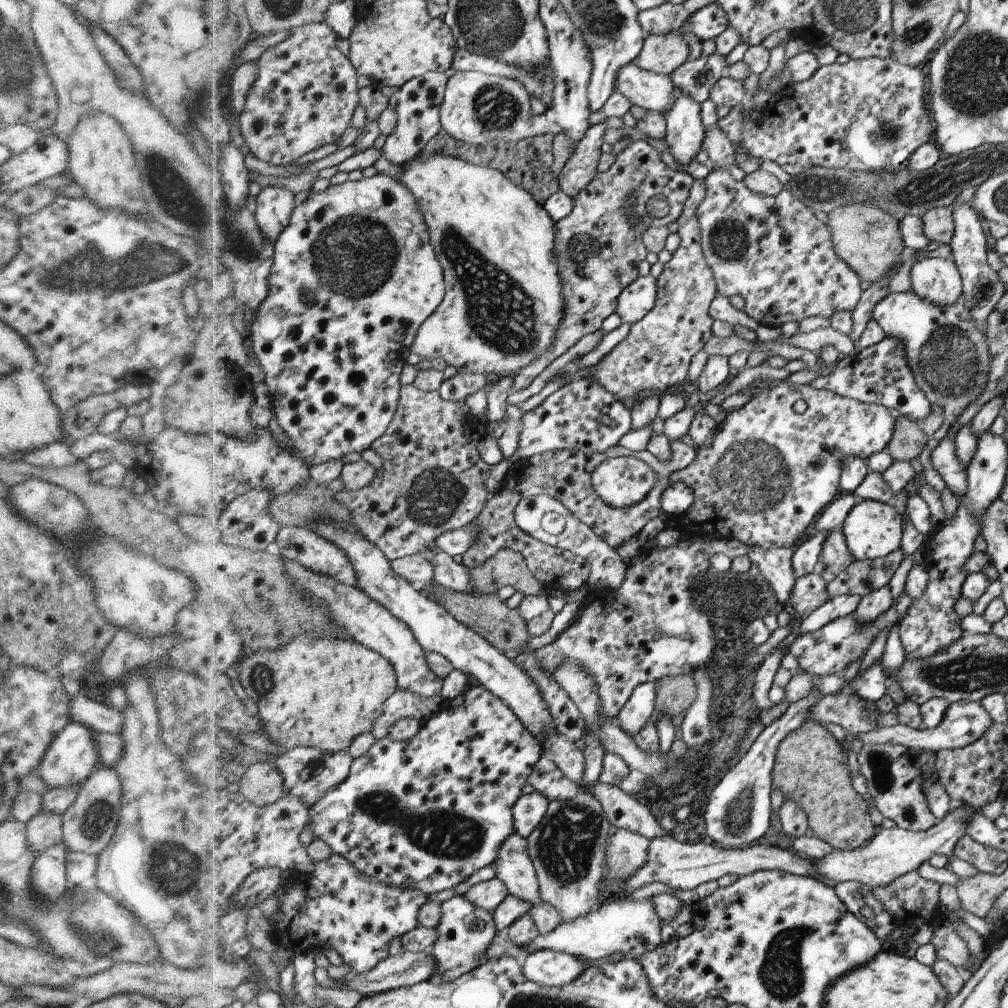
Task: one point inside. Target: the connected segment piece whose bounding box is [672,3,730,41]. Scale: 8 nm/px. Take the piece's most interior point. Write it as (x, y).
(711, 21)

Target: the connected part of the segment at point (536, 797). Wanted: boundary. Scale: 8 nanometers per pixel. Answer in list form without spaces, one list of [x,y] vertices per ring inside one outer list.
[[[537,791],[531,794],[524,794],[514,807],[515,832],[528,839],[541,823],[544,816],[547,816],[547,808],[550,806],[550,799]]]

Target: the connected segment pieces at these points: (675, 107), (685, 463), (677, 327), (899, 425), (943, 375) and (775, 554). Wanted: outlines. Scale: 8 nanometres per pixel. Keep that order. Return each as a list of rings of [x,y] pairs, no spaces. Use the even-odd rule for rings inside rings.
[[[675,90],[674,94],[675,103],[672,104],[671,110],[663,113],[667,125],[667,134],[664,140],[668,144],[672,156],[686,169],[686,166],[702,150],[705,127],[701,120],[701,104],[696,103],[689,95],[680,90]]]
[[[681,439],[671,442],[671,460],[662,463],[650,452],[631,452],[621,445],[615,445],[605,452],[584,452],[577,449],[561,449],[547,451],[532,457],[525,456],[514,462],[512,472],[505,479],[505,484],[497,492],[490,495],[490,499],[480,512],[475,523],[479,527],[477,542],[463,555],[463,566],[474,569],[485,564],[500,550],[510,548],[519,553],[528,566],[530,573],[538,580],[544,581],[547,587],[560,588],[563,592],[570,592],[588,586],[587,581],[591,574],[591,565],[566,550],[546,545],[524,533],[515,524],[513,511],[521,499],[532,497],[535,494],[550,494],[555,500],[564,504],[568,511],[575,513],[578,521],[586,524],[599,538],[602,538],[612,549],[618,549],[630,538],[637,536],[642,528],[652,518],[657,518],[661,511],[661,495],[671,482],[671,475],[679,469],[687,468],[696,458],[698,450],[688,446]],[[615,457],[633,457],[642,460],[656,474],[657,480],[648,495],[632,507],[615,508],[603,502],[592,485],[592,474],[602,462]]]
[[[694,179],[681,216],[677,219],[677,234],[681,244],[657,279],[658,293],[652,311],[634,323],[627,338],[596,366],[580,366],[580,358],[577,357],[568,362],[554,377],[590,370],[588,378],[606,388],[622,403],[630,398],[638,398],[642,392],[662,394],[672,386],[686,382],[690,360],[704,349],[706,342],[713,336],[714,320],[710,318],[708,308],[716,297],[716,292],[719,292],[716,290],[714,270],[707,264],[706,254],[703,252],[703,232],[699,224],[699,207],[706,197],[705,180]]]
[[[896,415],[895,432],[887,452],[896,462],[908,462],[919,457],[930,436],[915,421]]]
[[[911,289],[904,293],[888,294],[873,311],[873,320],[880,324],[886,336],[901,341],[906,363],[911,368],[916,385],[924,392],[931,405],[938,406],[943,411],[943,416],[946,416],[946,422],[938,432],[938,438],[944,438],[944,434],[948,434],[946,430],[949,430],[966,409],[984,393],[988,382],[986,374],[991,370],[990,364],[994,359],[990,354],[986,334],[977,328],[963,298],[952,305],[940,306],[923,300]]]
[[[750,545],[749,548],[751,550],[743,554],[759,567],[761,576],[768,582],[777,600],[789,610],[789,597],[797,580],[791,566],[794,548],[764,549],[759,545]]]

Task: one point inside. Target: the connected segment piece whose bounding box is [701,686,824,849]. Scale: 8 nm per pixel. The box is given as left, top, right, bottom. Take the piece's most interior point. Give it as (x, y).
(738, 813)

